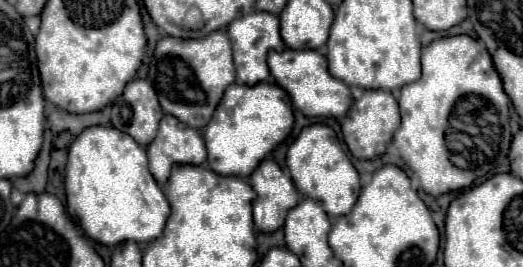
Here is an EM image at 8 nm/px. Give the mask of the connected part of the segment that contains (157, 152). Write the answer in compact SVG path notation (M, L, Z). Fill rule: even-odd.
M170 114L160 120L158 134L146 152L150 160L150 172L160 186L168 180L172 164L200 166L206 162L202 134Z

